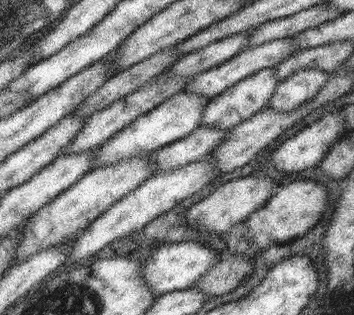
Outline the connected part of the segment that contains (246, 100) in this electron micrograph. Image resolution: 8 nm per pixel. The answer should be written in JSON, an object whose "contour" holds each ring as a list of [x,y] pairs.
{"contour":[[[264,68],[256,74],[240,80],[234,87],[228,88],[228,90],[221,93],[217,98],[212,97],[210,99],[210,104],[207,104],[203,110],[201,119],[199,120],[199,126],[234,128],[243,120],[248,120],[257,112],[264,110],[266,104],[268,104],[268,100],[276,92],[276,86],[278,86],[278,82],[273,68]]]}

